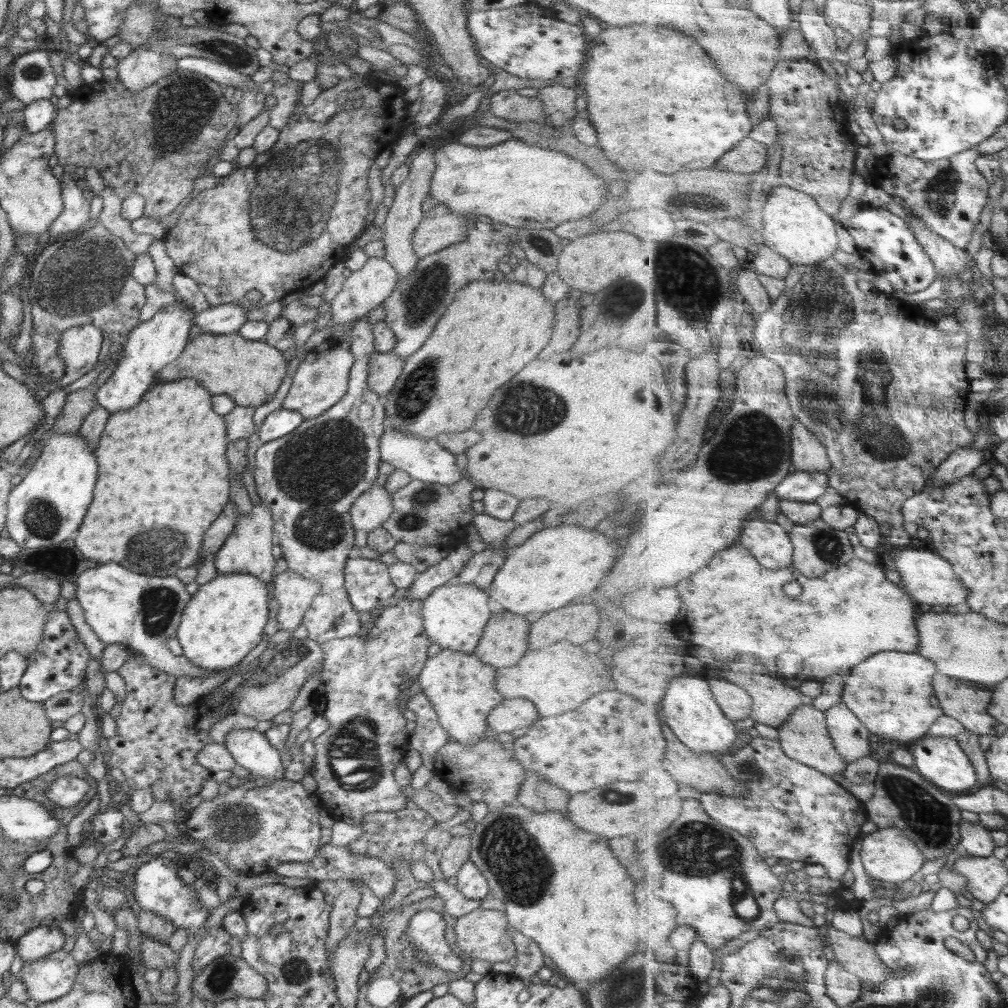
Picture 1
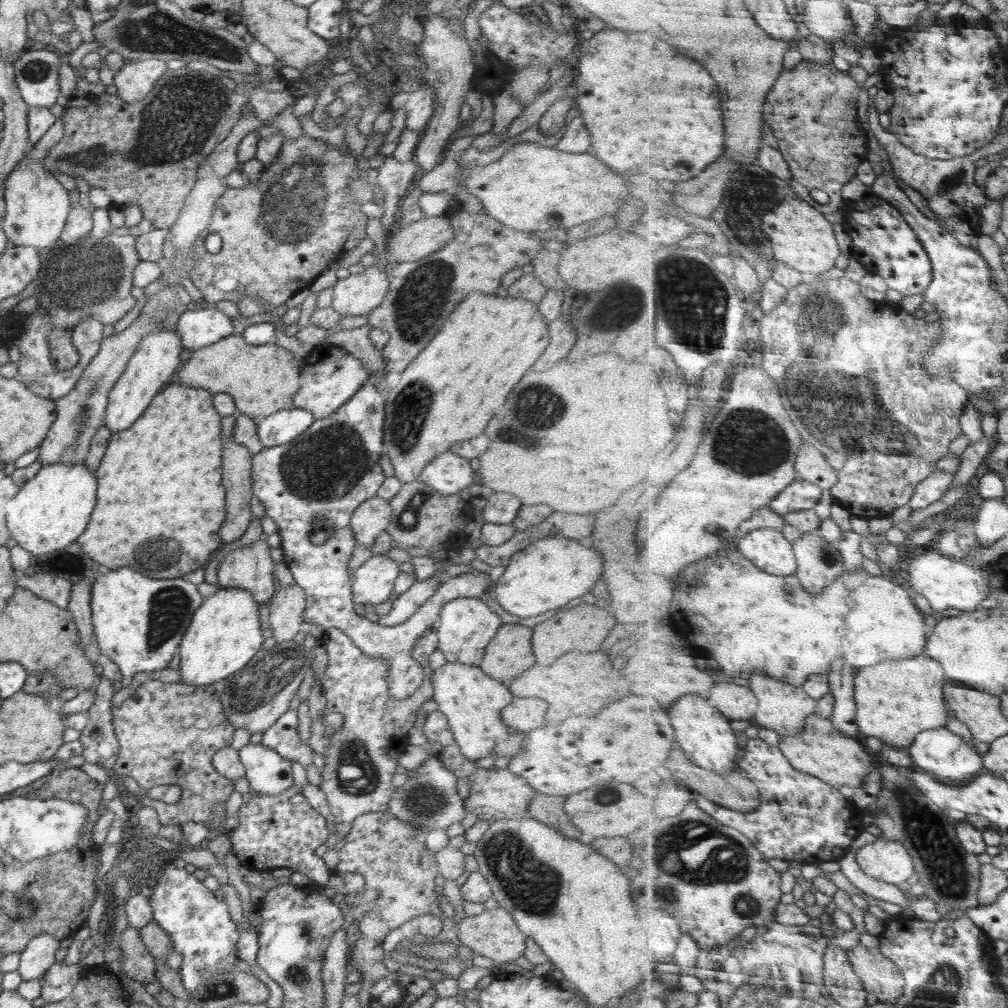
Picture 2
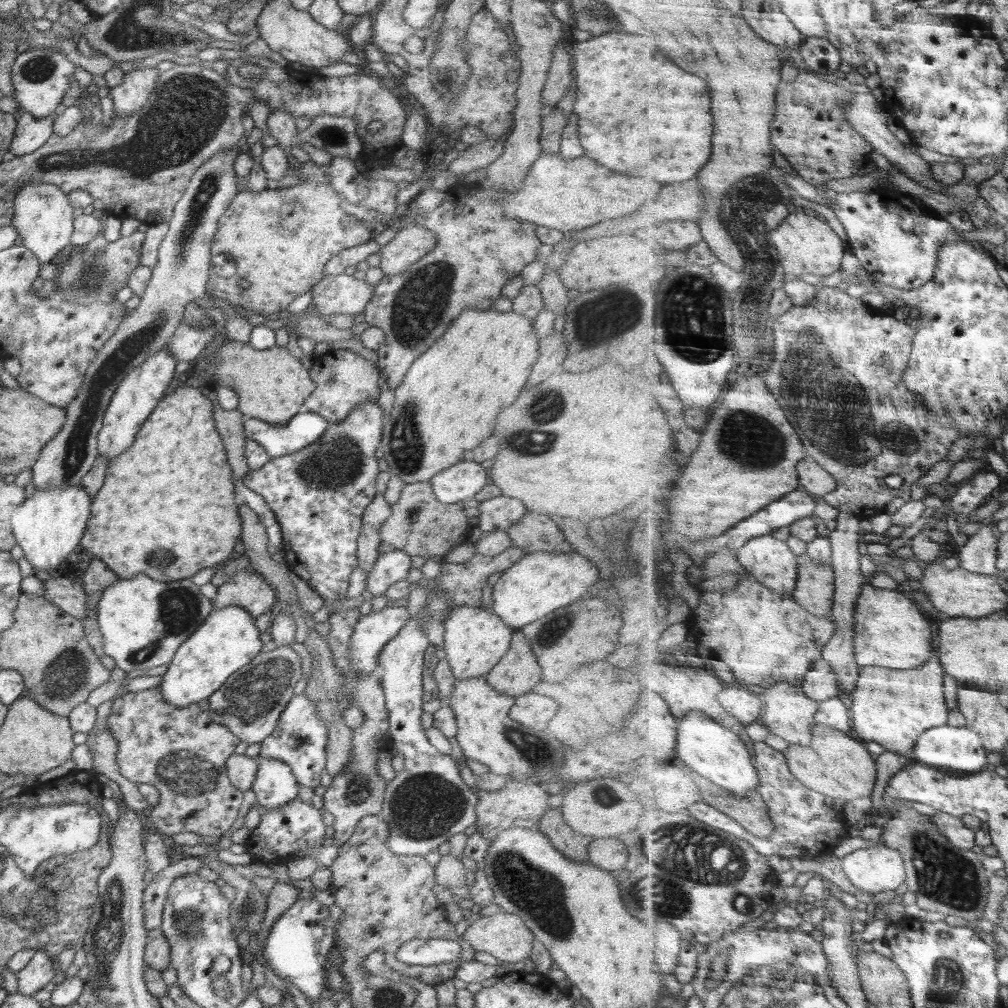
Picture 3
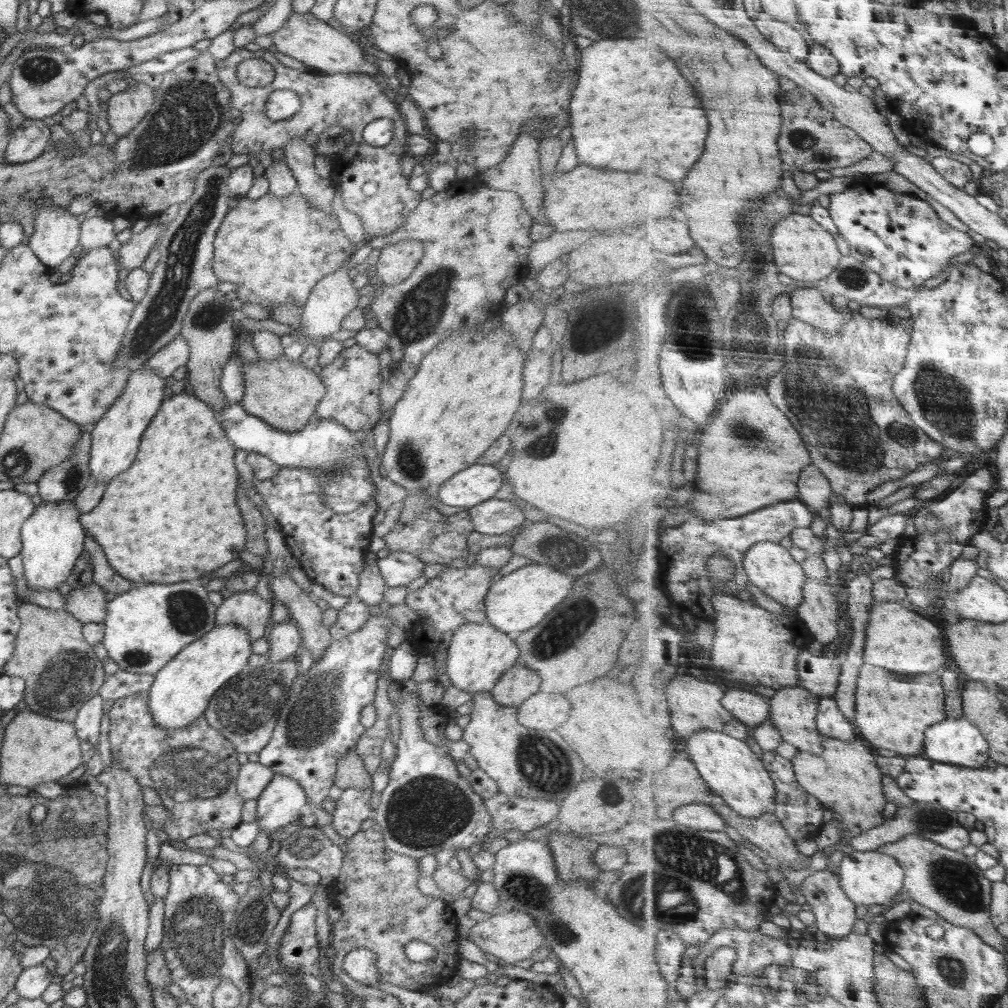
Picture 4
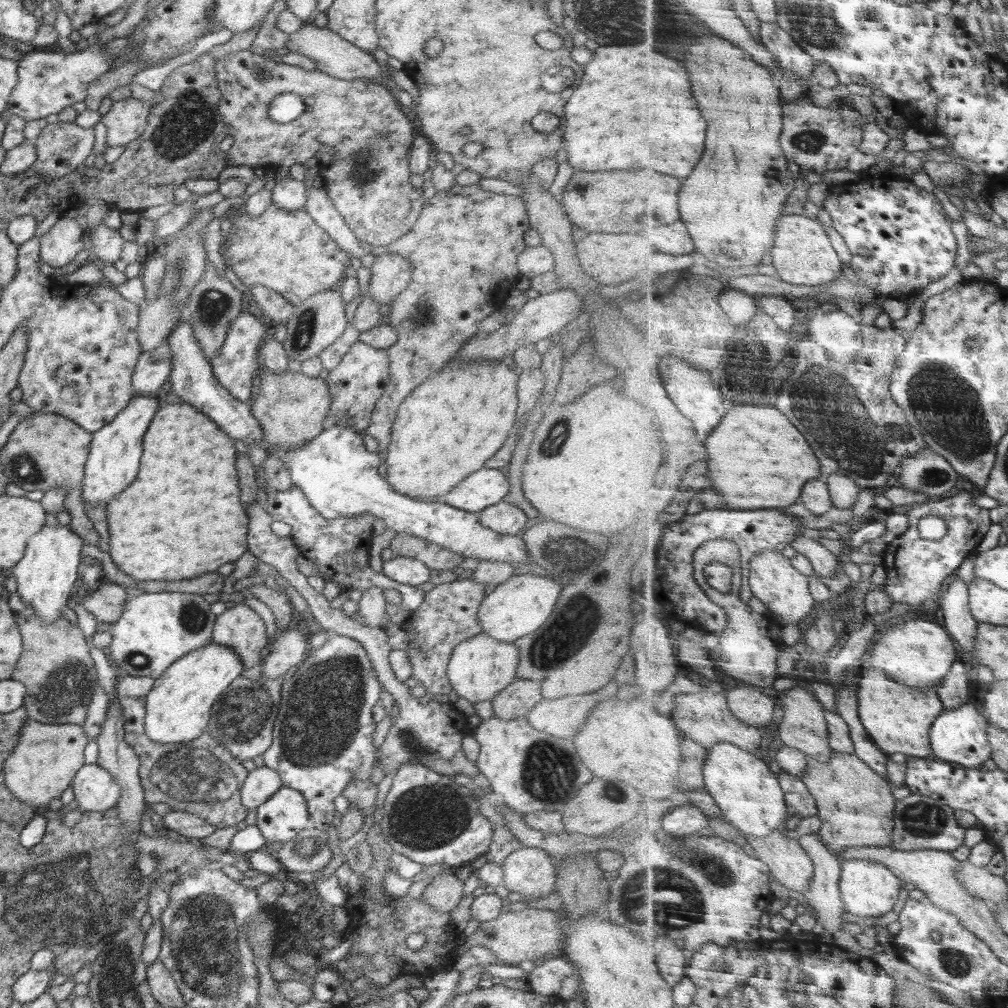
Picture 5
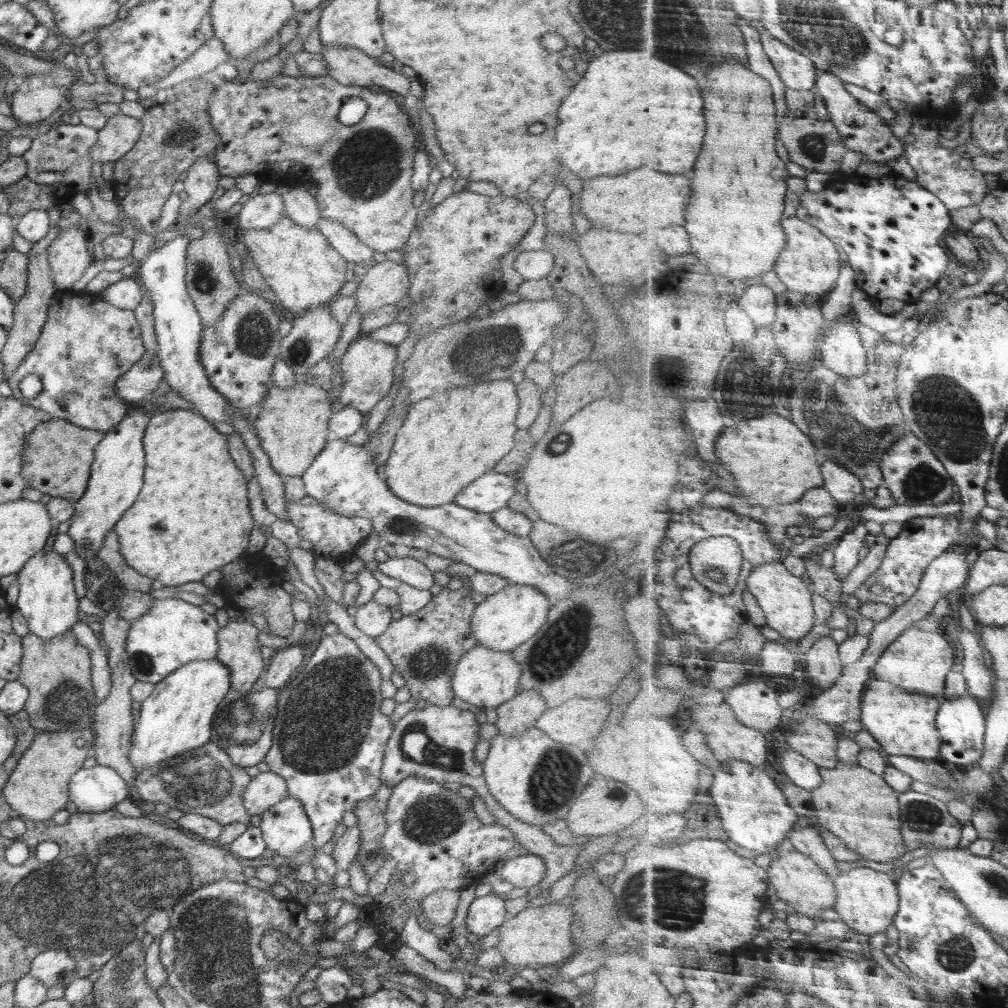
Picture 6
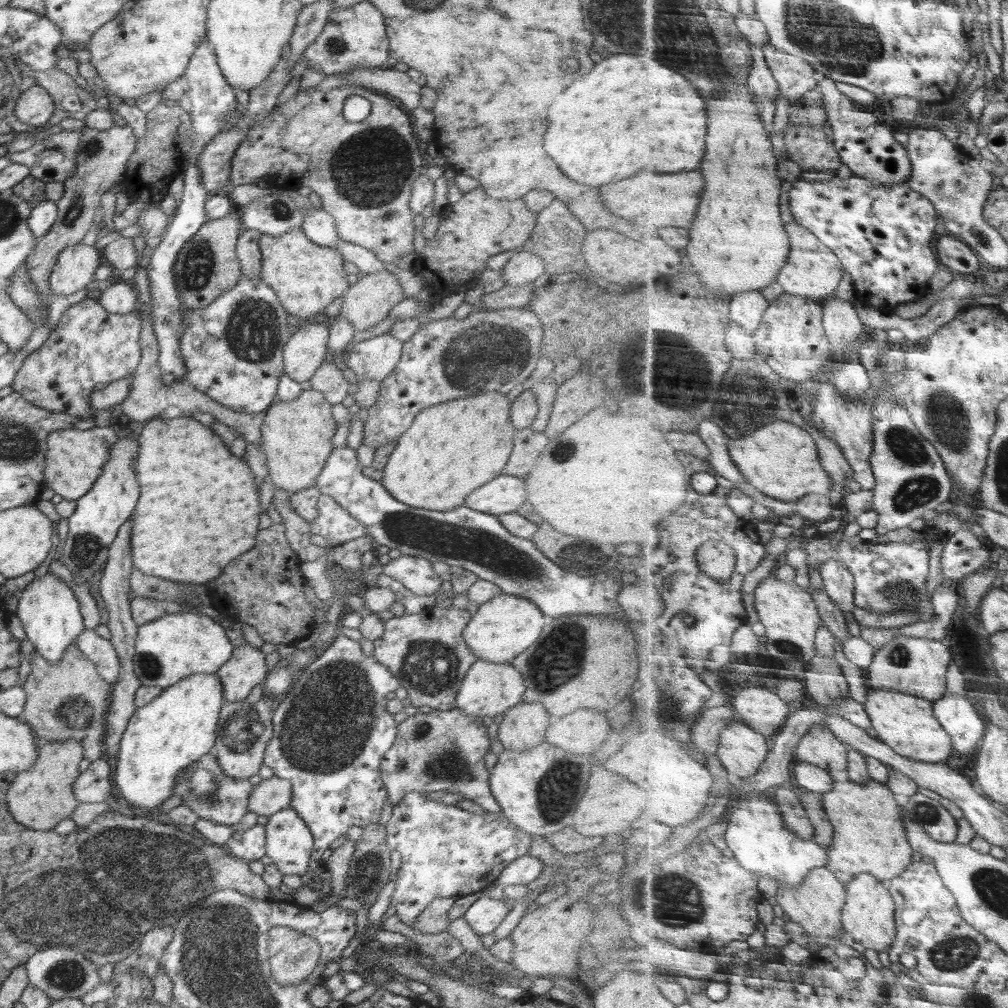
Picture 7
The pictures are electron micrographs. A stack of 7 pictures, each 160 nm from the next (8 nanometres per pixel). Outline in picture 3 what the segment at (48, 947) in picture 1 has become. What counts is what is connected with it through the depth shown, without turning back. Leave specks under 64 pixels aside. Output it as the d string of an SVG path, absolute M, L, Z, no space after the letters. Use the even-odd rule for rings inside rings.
M36 950L28 964L17 972L18 992L32 996L54 978L55 960L43 950Z

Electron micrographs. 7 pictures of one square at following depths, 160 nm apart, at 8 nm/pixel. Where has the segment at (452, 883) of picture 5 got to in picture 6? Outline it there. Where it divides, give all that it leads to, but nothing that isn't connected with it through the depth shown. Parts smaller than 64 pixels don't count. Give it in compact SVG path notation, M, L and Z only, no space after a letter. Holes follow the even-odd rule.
M440 888L438 892L432 892L430 896L426 896L420 902L420 908L422 908L423 916L428 918L430 924L446 926L446 924L451 924L456 909L463 898L459 890Z

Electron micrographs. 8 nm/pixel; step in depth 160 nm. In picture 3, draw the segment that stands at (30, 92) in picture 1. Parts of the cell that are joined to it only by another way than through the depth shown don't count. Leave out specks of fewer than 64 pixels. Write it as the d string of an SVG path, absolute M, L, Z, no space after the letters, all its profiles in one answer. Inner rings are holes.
M46 48L29 49L21 52L15 58L10 68L10 77L14 87L13 98L21 106L22 110L29 112L33 117L48 117L58 104L63 102L66 89L70 81L74 79L74 73L78 66L61 52Z

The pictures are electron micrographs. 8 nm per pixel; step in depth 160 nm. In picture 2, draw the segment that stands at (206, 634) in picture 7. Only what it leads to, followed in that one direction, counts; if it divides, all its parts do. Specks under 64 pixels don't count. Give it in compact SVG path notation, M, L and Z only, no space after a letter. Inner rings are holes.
M118 568L106 574L96 574L93 578L91 623L103 659L118 664L121 684L126 687L137 672L168 668L192 615L204 598L196 585L183 577L151 579L130 568Z

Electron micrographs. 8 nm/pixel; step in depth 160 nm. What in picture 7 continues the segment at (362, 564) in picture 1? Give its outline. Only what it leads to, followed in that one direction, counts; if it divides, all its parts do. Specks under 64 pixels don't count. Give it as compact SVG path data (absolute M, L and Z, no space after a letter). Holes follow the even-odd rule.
M402 555L382 565L382 572L395 578L418 596L430 596L440 592L443 579L434 572L429 560L418 556Z

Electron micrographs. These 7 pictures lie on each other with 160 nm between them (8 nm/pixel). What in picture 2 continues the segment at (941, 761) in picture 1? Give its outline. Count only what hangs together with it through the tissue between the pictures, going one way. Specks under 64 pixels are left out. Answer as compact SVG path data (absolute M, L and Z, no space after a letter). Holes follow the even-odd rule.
M948 727L926 730L918 735L916 742L909 747L910 755L918 762L918 766L928 770L930 775L942 781L965 784L970 781L968 780L970 776L975 777L985 771L985 756L982 756L970 741L972 739L960 736Z

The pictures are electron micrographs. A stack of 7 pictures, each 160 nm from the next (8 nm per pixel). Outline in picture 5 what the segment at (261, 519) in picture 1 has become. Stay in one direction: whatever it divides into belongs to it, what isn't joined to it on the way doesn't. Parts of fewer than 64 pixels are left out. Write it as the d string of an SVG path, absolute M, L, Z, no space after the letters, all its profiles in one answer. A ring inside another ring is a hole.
M245 602L225 609L215 618L211 642L234 650L245 668L261 663L260 651L269 640L264 621Z

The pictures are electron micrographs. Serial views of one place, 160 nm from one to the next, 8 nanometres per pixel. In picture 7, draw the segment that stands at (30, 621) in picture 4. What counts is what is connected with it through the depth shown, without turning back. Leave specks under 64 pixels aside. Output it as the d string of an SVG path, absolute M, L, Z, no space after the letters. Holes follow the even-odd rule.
M76 644L65 650L65 655L57 663L49 663L38 651L31 654L31 672L22 682L27 699L21 718L36 732L42 741L77 740L84 751L85 758L91 763L103 755L103 738L105 735L105 712L111 701L113 684L106 682L99 674L94 663L80 652Z

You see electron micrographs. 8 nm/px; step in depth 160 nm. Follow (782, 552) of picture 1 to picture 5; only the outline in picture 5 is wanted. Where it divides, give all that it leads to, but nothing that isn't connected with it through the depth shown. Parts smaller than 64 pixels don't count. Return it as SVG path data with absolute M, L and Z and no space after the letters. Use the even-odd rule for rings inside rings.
M772 549L763 550L752 560L750 571L751 587L756 598L771 608L770 613L774 612L783 626L800 624L806 616L812 614L817 600L811 589L810 577L798 570L792 564L792 559Z

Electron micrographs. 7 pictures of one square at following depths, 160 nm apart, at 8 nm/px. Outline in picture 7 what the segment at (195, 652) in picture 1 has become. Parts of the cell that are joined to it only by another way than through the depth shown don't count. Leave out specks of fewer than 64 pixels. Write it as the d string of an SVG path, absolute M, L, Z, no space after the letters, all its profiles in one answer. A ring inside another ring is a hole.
M192 673L166 687L154 700L147 705L137 707L129 718L126 730L119 742L119 752L116 757L116 772L114 792L122 800L142 811L153 808L161 809L161 805L172 796L177 787L178 774L186 768L194 766L206 754L213 752L217 739L218 720L225 717L221 708L225 701L223 686L216 674Z

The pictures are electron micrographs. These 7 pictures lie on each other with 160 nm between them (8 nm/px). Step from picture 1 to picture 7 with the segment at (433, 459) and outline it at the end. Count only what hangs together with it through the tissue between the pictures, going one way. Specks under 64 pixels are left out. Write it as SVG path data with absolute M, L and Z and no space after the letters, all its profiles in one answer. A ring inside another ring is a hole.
M504 474L470 492L464 504L497 517L499 514L516 512L526 500L525 482L520 477Z

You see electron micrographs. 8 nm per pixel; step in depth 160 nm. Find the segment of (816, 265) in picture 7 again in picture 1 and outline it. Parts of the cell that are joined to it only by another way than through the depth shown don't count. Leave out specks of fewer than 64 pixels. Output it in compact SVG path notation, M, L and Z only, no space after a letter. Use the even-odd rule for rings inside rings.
M786 184L777 186L767 200L763 215L763 243L783 254L794 265L814 266L832 259L840 249L836 219L807 192L799 191Z

